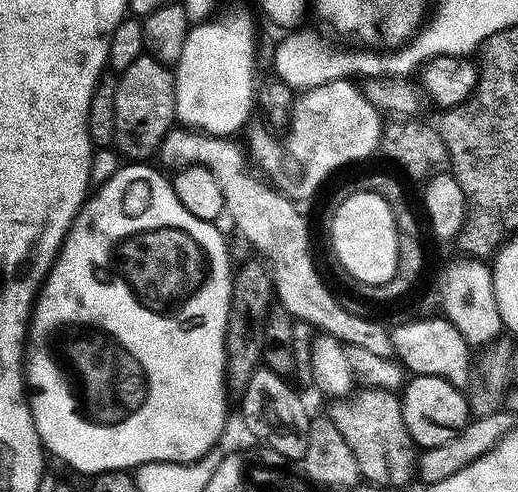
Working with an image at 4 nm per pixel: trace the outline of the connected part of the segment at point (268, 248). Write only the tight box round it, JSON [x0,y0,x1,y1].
[156,129,394,358]

